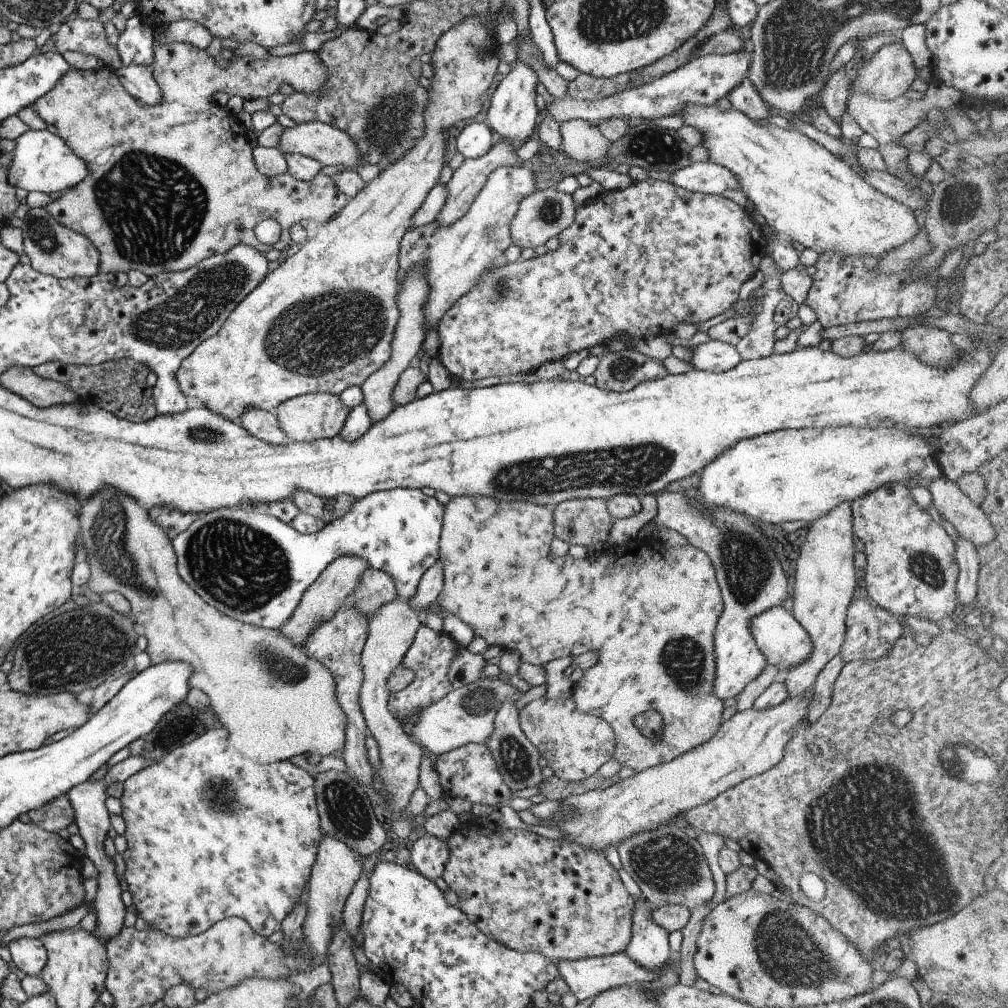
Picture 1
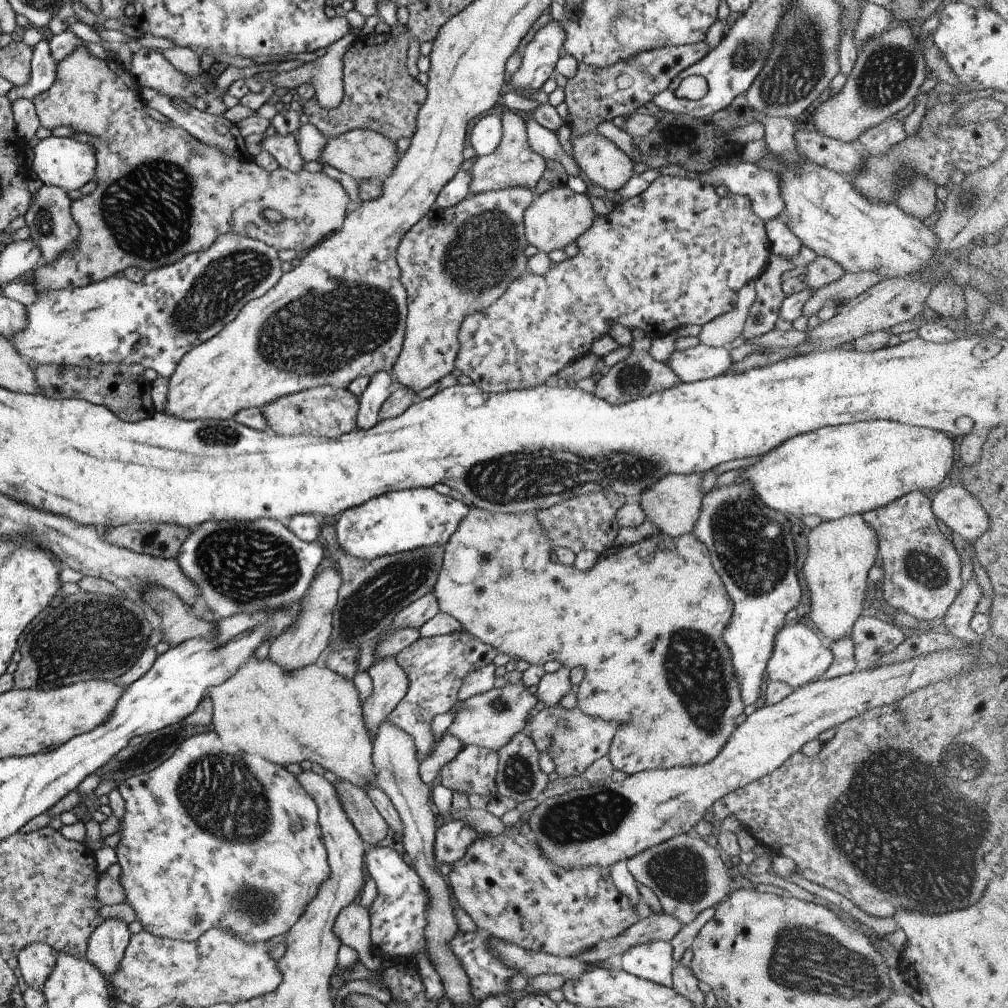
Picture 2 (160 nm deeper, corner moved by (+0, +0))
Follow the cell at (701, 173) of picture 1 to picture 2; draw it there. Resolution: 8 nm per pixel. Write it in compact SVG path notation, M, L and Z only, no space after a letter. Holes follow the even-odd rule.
M722 161L714 165L710 170L699 172L699 182L701 184L709 184L711 188L716 190L723 185L727 188L729 194L745 196L750 201L753 214L764 223L778 217L785 204L783 204L783 200L779 196L779 192L781 192L781 178L779 178L777 172L771 172L771 170L765 170L765 168L757 168L757 166L749 163L741 164L741 162L725 164Z

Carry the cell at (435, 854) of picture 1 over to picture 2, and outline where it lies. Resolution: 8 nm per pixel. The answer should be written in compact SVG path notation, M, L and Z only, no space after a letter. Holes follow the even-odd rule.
M461 820L438 823L433 838L433 858L437 866L444 863L451 865L460 860L475 838L475 830Z

